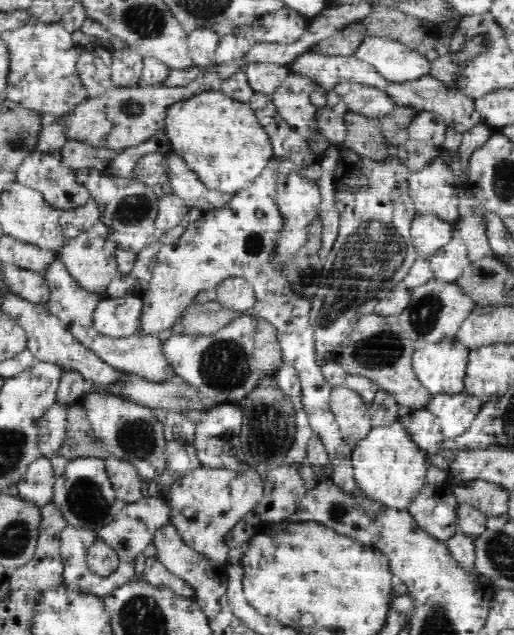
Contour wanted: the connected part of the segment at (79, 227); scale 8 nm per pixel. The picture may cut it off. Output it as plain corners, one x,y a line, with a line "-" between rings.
91,197
84,206
71,211
61,211
61,218
62,227
66,227
64,228
66,235
75,238
101,222
101,206
94,197

